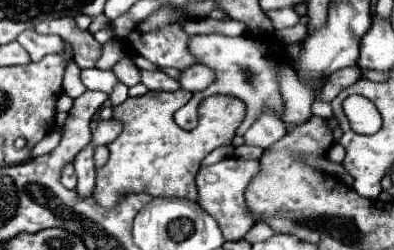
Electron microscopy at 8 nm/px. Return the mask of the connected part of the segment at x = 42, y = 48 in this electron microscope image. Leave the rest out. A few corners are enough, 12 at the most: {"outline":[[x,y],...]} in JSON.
{"outline":[[23,31],[17,41],[27,49],[31,61],[47,53],[65,51],[55,35]]}

